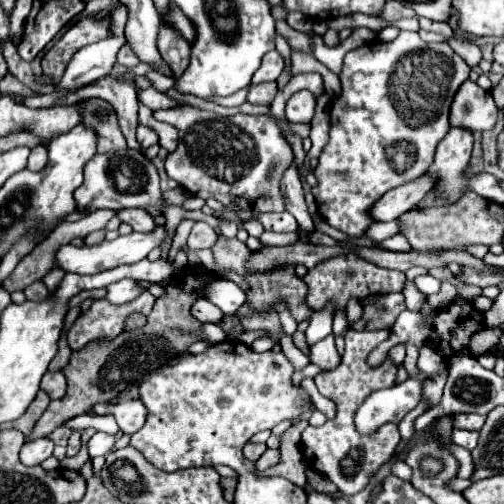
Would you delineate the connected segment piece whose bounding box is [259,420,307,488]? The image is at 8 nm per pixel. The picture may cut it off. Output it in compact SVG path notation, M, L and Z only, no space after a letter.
M301 420L297 424L293 424L283 436L281 436L281 462L275 468L269 468L265 472L259 472L261 476L281 476L287 478L289 482L293 482L295 486L305 486L305 462L303 456L299 452L299 440L301 440L301 432L305 430L307 422Z

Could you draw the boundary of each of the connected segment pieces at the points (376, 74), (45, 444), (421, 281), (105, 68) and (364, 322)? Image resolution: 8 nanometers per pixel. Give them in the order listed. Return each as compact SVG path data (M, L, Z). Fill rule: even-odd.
M401 32L393 42L371 40L363 46L367 48L345 54L339 72L341 94L327 106L329 142L319 154L319 164L315 168L317 186L311 188L321 218L349 238L365 236L367 228L375 222L367 220L367 212L387 190L429 170L435 148L449 130L449 106L453 96L469 78L471 70L447 42L423 42L417 32Z
M35 438L23 444L21 448L21 462L25 466L35 466L47 460L53 454L53 440L51 438Z
M429 274L417 276L413 282L415 282L415 286L417 286L423 294L435 294L435 292L439 292L439 286L441 286L441 282L439 282L437 278L429 276Z
M119 4L111 12L109 36L105 40L101 40L101 42L95 42L91 46L85 46L83 50L79 50L71 58L71 62L69 62L63 78L55 86L55 90L75 92L75 90L79 90L83 86L89 86L89 84L97 82L99 78L107 76L109 70L115 64L119 48L125 44L127 18L129 18L127 6Z
M401 292L397 294L387 294L379 302L365 306L363 318L353 326L353 328L363 328L363 330L377 330L377 328L387 328L391 330L395 318L405 310L405 298Z

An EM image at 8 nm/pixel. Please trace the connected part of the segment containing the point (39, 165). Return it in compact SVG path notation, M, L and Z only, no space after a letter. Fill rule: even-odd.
M43 146L33 148L33 152L31 152L31 156L29 156L27 168L29 168L31 172L39 172L39 170L45 168L45 164L47 164L47 148L43 148Z

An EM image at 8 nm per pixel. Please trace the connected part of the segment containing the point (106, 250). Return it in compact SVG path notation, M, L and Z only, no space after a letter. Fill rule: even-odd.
M157 226L155 234L139 234L139 232L133 232L129 236L117 236L115 240L103 240L101 244L95 244L95 246L73 246L73 244L65 244L61 246L57 252L55 252L55 266L61 268L63 272L75 272L75 274L97 274L97 272L103 272L103 270L109 270L109 268L117 268L121 264L135 264L139 260L143 260L153 248L157 248L165 238L165 232L163 232L163 226Z

